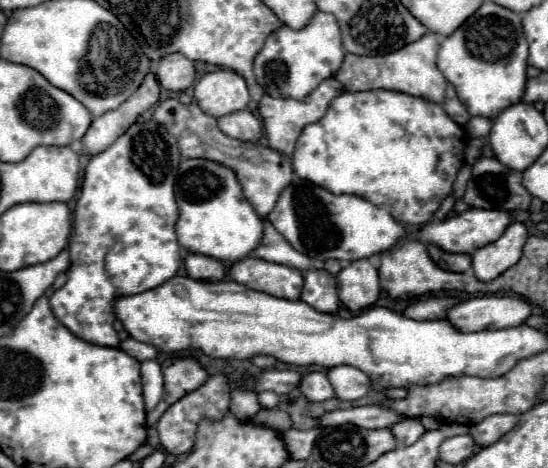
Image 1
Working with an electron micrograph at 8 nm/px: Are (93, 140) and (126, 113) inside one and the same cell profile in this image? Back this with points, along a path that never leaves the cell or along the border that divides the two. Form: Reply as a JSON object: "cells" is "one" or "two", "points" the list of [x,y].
{"cells":"one","points":[[112,127]]}

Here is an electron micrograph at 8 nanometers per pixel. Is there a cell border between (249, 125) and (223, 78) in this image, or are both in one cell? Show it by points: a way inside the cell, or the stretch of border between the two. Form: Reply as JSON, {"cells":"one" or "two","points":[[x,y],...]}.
{"cells":"two","points":[[216,118],[228,115],[228,113],[240,112],[248,108]]}

